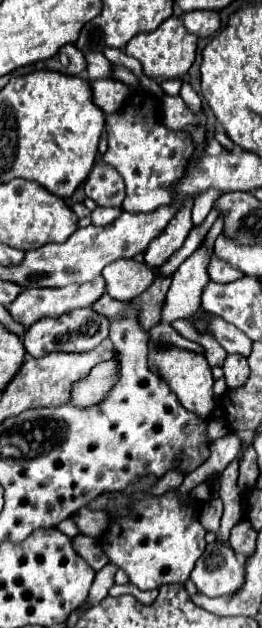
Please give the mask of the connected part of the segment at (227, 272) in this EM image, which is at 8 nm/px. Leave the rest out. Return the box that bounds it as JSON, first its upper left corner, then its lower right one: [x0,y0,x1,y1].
[209,255,243,283]

